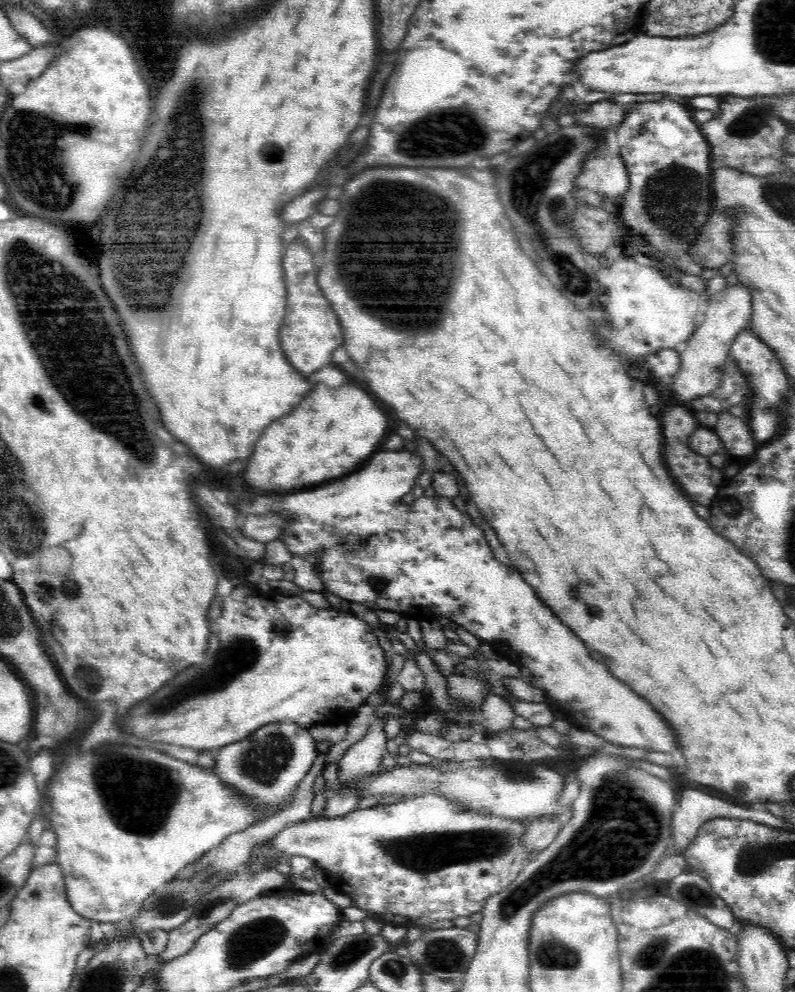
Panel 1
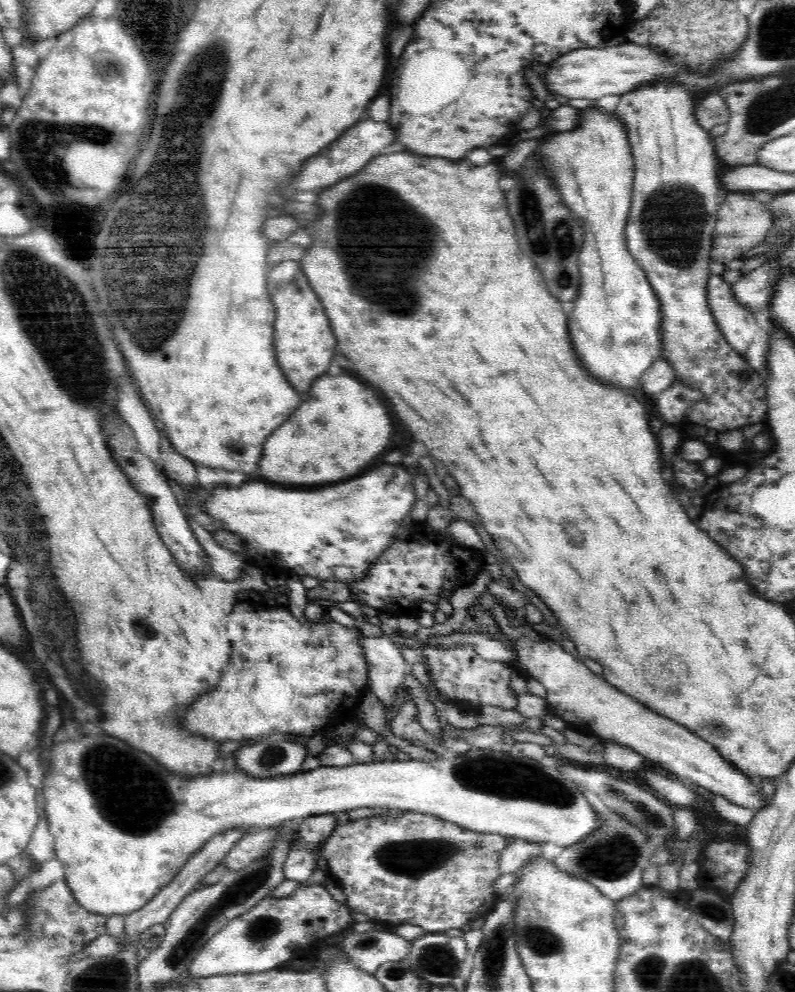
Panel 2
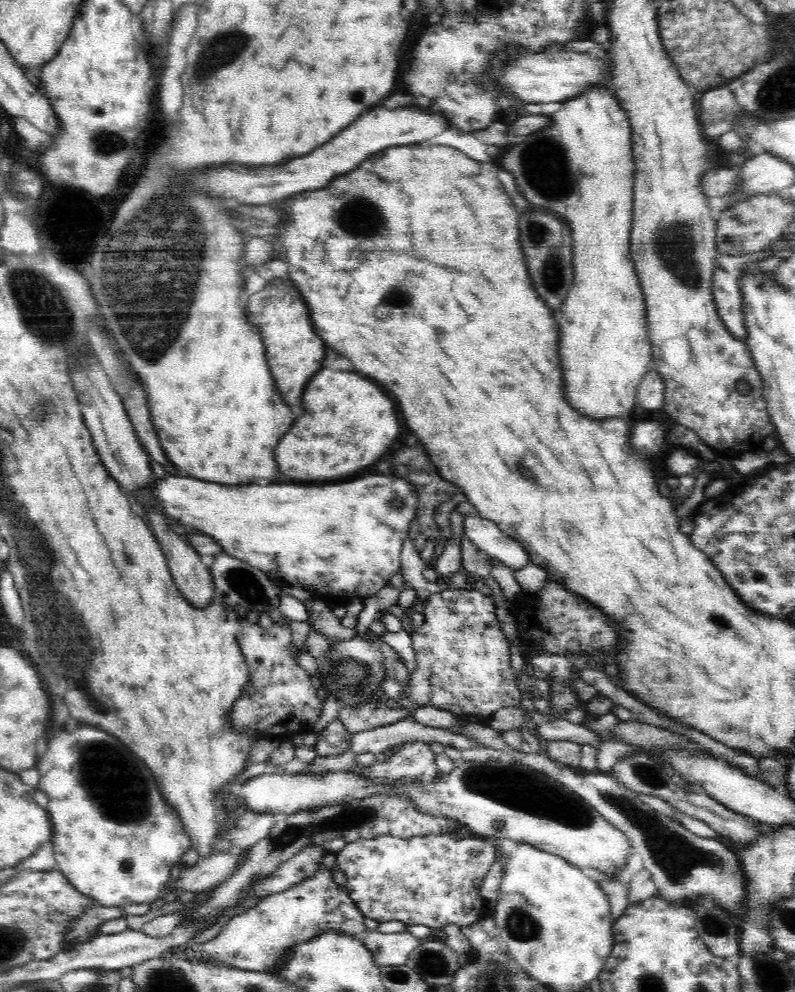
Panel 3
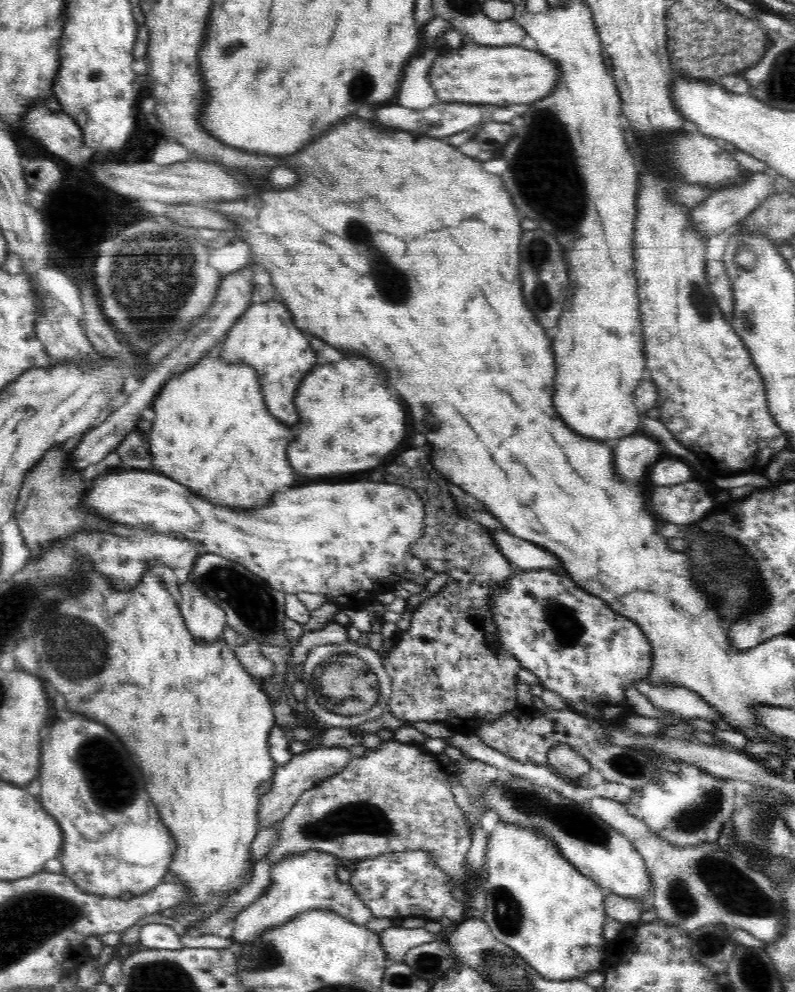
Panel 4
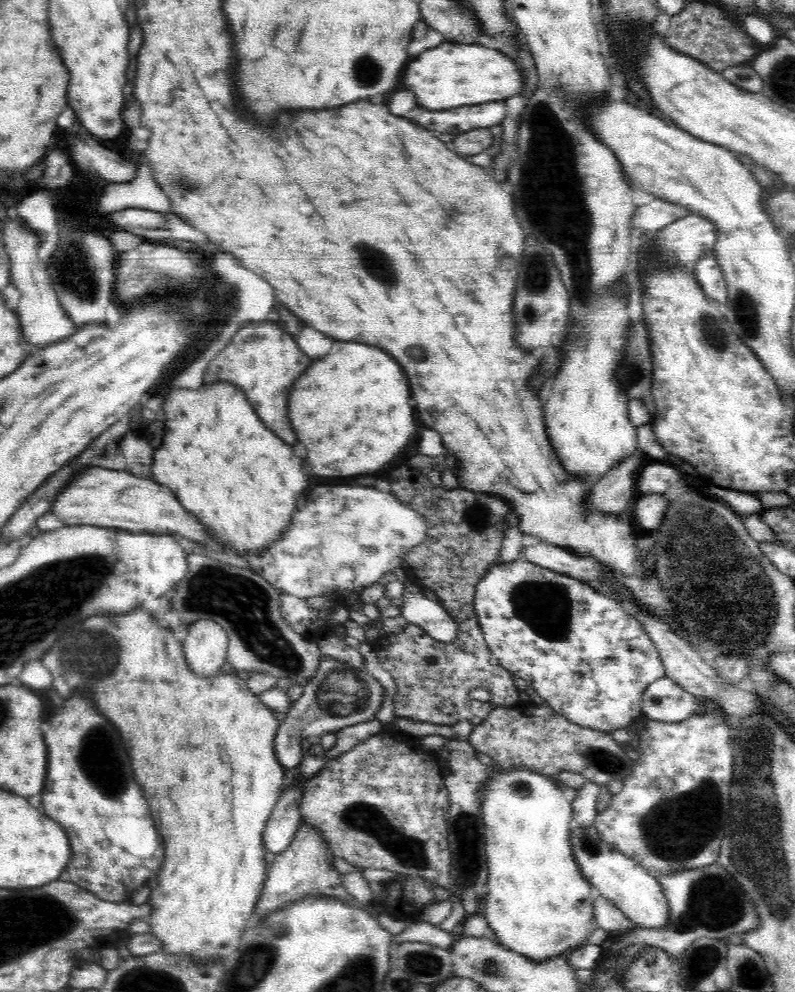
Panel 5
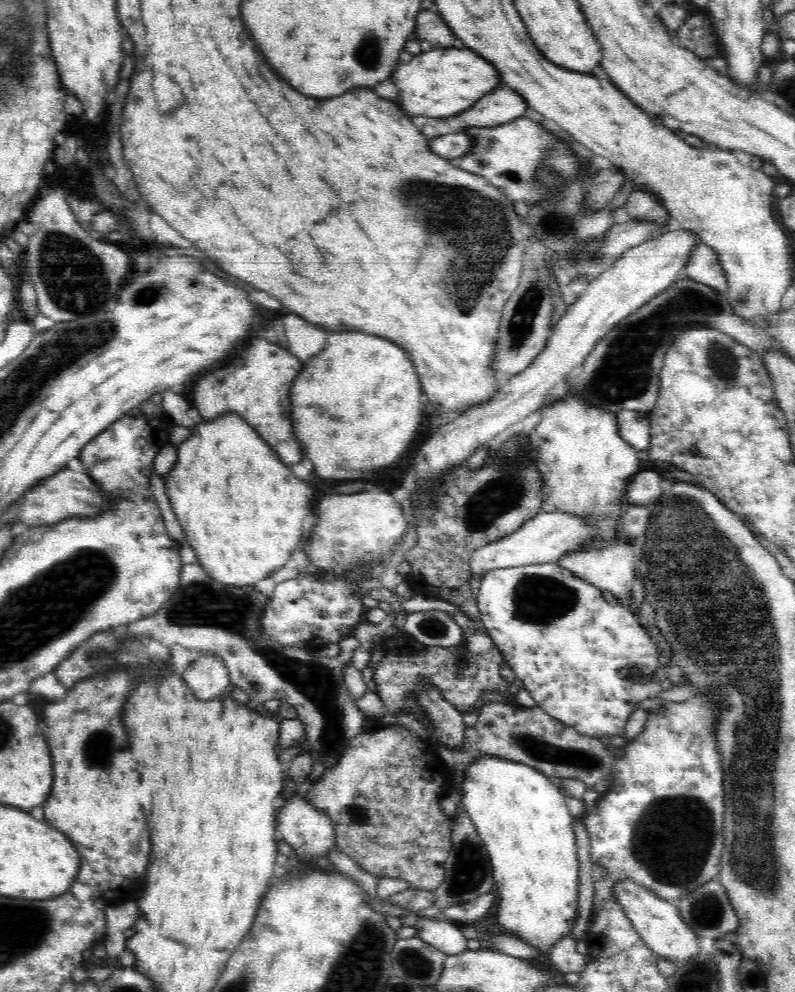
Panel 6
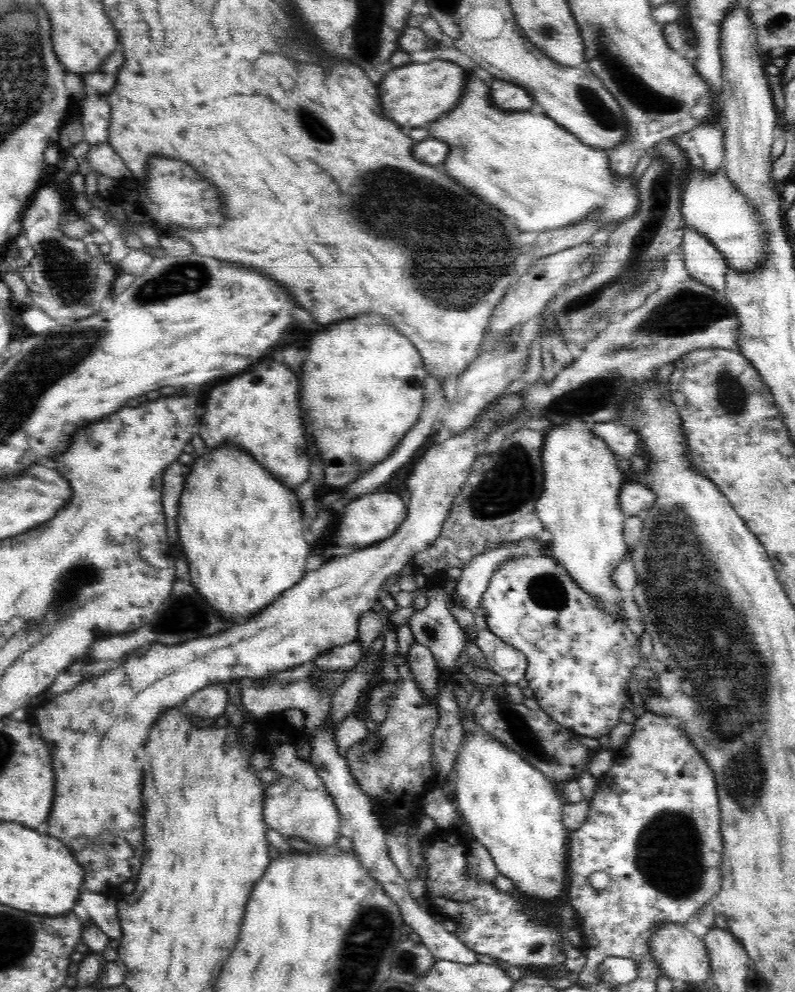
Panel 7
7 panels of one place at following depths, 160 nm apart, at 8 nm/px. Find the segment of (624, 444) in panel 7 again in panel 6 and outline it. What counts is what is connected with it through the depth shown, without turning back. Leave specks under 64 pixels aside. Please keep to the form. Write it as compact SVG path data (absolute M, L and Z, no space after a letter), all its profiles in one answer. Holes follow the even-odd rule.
M622 410L616 415L619 435L626 444L636 450L647 450L650 446L649 412Z

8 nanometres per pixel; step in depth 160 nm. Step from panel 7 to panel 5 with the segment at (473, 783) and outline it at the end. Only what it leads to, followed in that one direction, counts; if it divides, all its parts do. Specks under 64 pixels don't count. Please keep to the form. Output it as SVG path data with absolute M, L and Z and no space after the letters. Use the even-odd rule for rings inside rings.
M500 767L491 768L490 776L481 784L480 793L480 809L482 809L482 818L486 825L485 834L485 851L487 854L488 892L485 896L485 920L489 927L493 930L496 937L501 941L503 947L529 957L534 961L545 961L546 959L556 957L566 950L574 948L582 948L588 944L587 934L596 927L594 925L593 900L590 896L592 885L584 878L580 872L578 861L574 857L572 851L572 843L570 843L570 824L574 815L571 804L566 802L563 787L555 780L554 777L544 778L544 775L530 771L528 769L511 768L500 769Z

